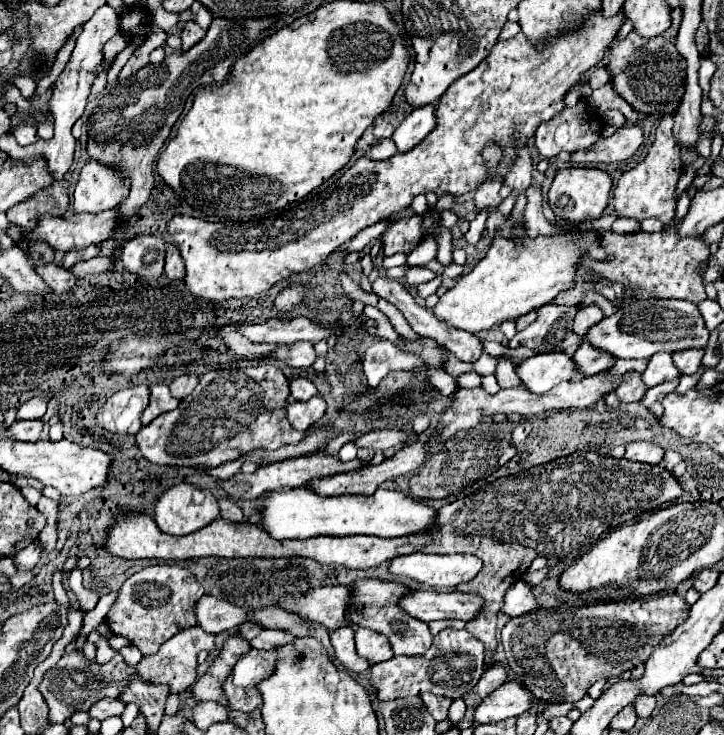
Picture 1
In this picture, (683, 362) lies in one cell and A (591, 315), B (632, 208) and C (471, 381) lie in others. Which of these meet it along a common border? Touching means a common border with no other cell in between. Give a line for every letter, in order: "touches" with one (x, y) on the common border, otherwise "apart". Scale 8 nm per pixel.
A: apart
B: apart
C: apart

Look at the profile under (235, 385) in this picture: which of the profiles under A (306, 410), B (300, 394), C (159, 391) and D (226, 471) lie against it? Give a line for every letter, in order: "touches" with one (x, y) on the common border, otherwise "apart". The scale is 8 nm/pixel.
A: touches (288, 419)
B: touches (289, 388)
C: touches (160, 413)
D: touches (218, 465)

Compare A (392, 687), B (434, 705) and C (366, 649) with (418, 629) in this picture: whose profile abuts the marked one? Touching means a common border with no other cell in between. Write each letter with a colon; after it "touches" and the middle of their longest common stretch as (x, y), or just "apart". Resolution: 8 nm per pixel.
A: touches (416, 655)
B: apart
C: touches (380, 634)

